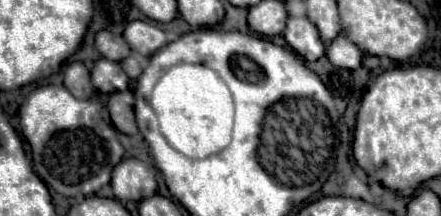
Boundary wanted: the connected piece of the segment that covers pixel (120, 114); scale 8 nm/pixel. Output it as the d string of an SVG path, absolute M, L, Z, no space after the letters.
M130 90L111 94L109 96L109 104L107 104L115 128L119 132L123 132L123 134L129 134L129 136L137 134L133 104L135 104L135 98L133 98L133 92Z

